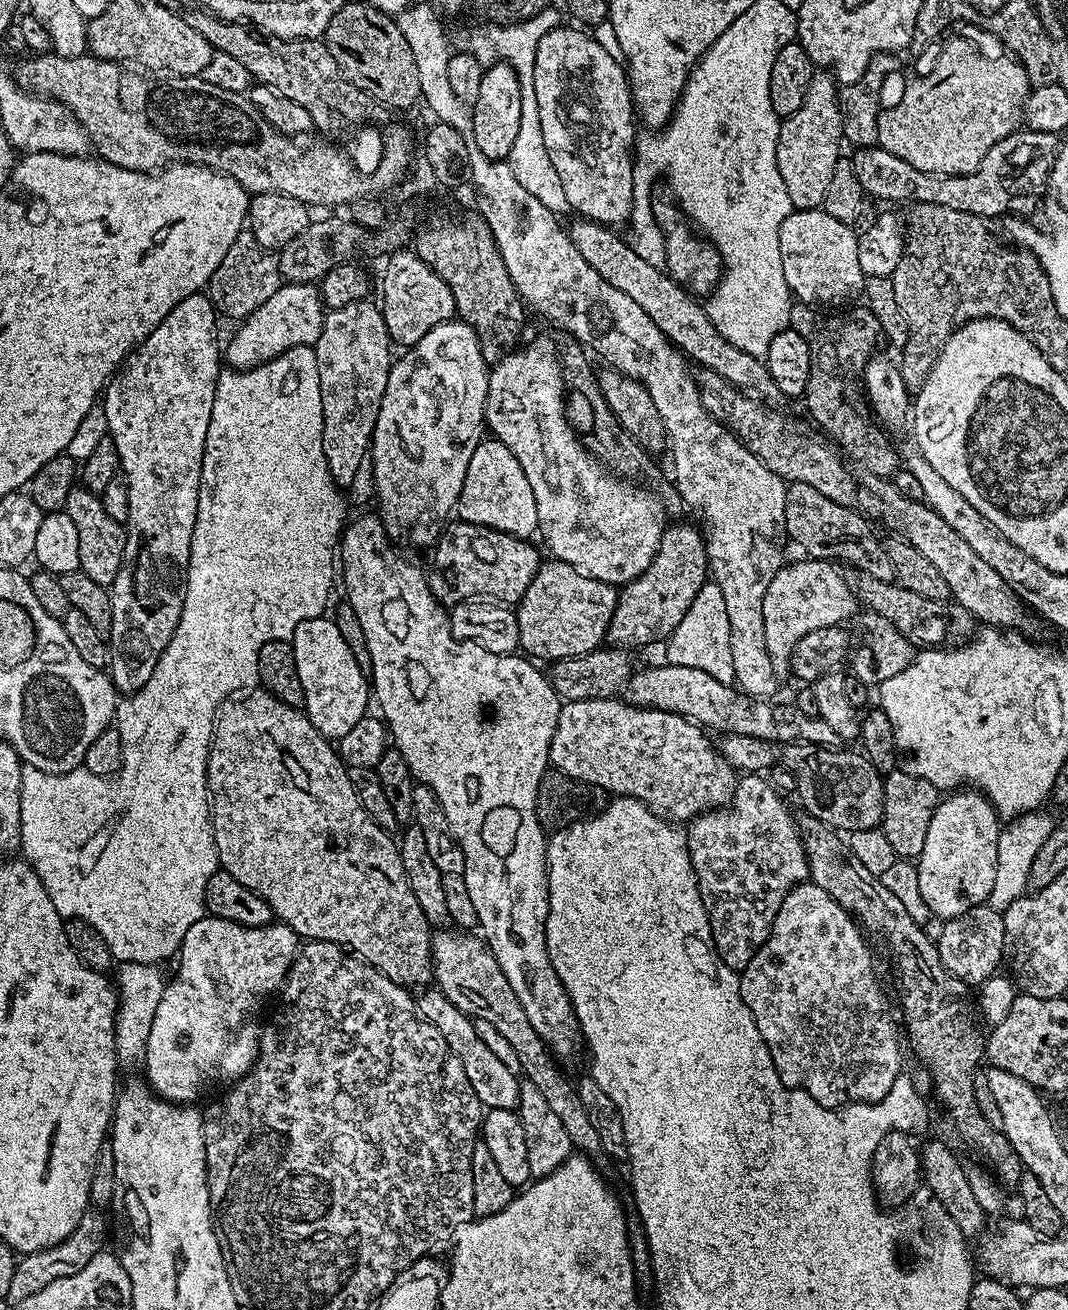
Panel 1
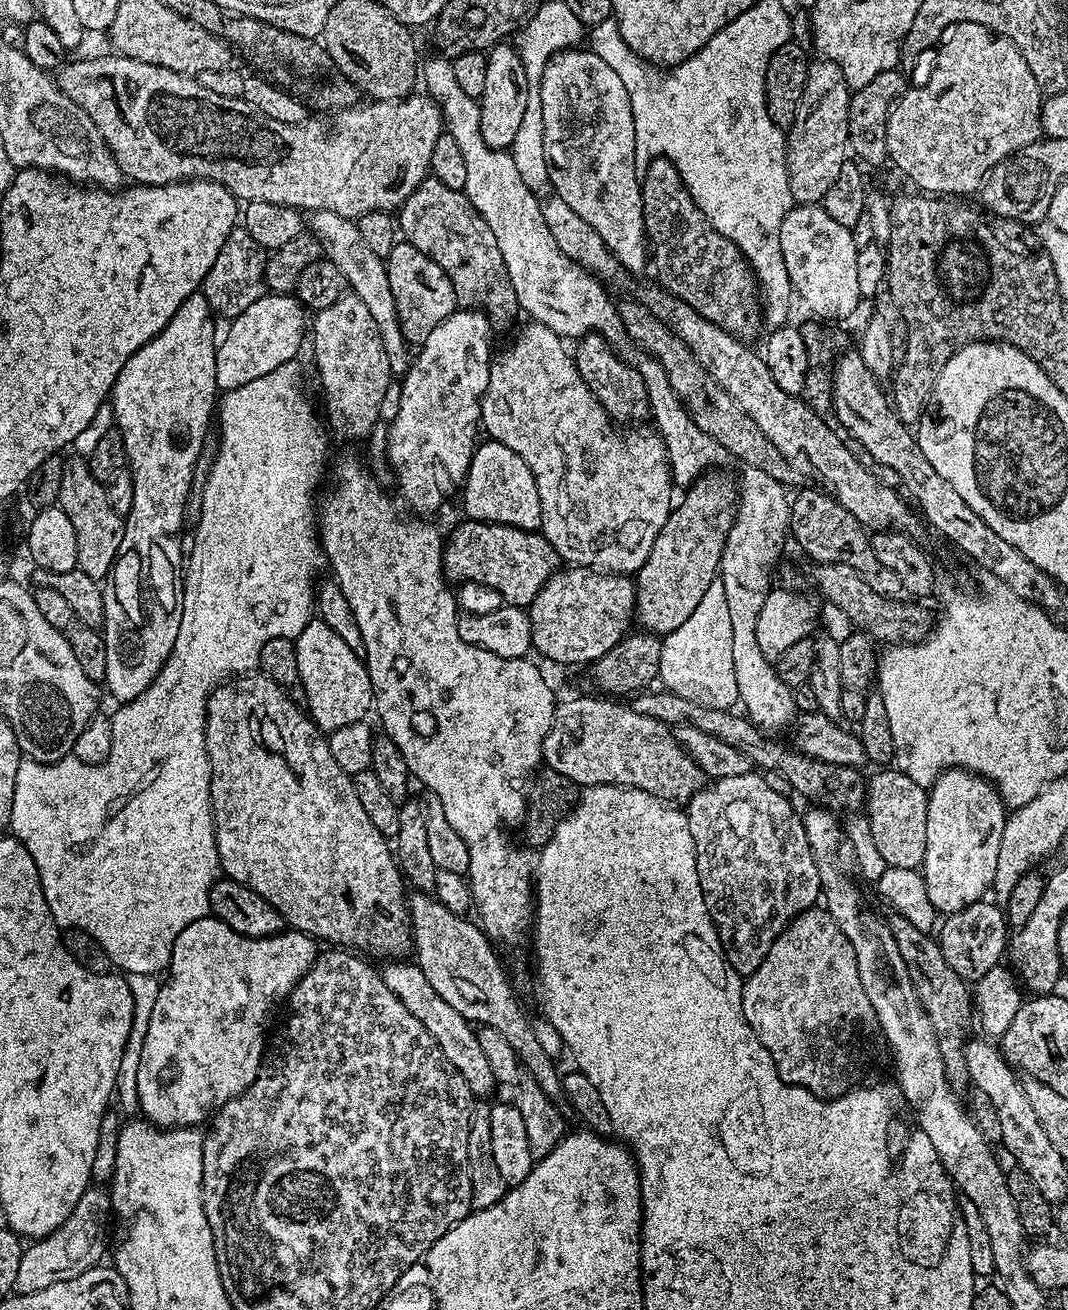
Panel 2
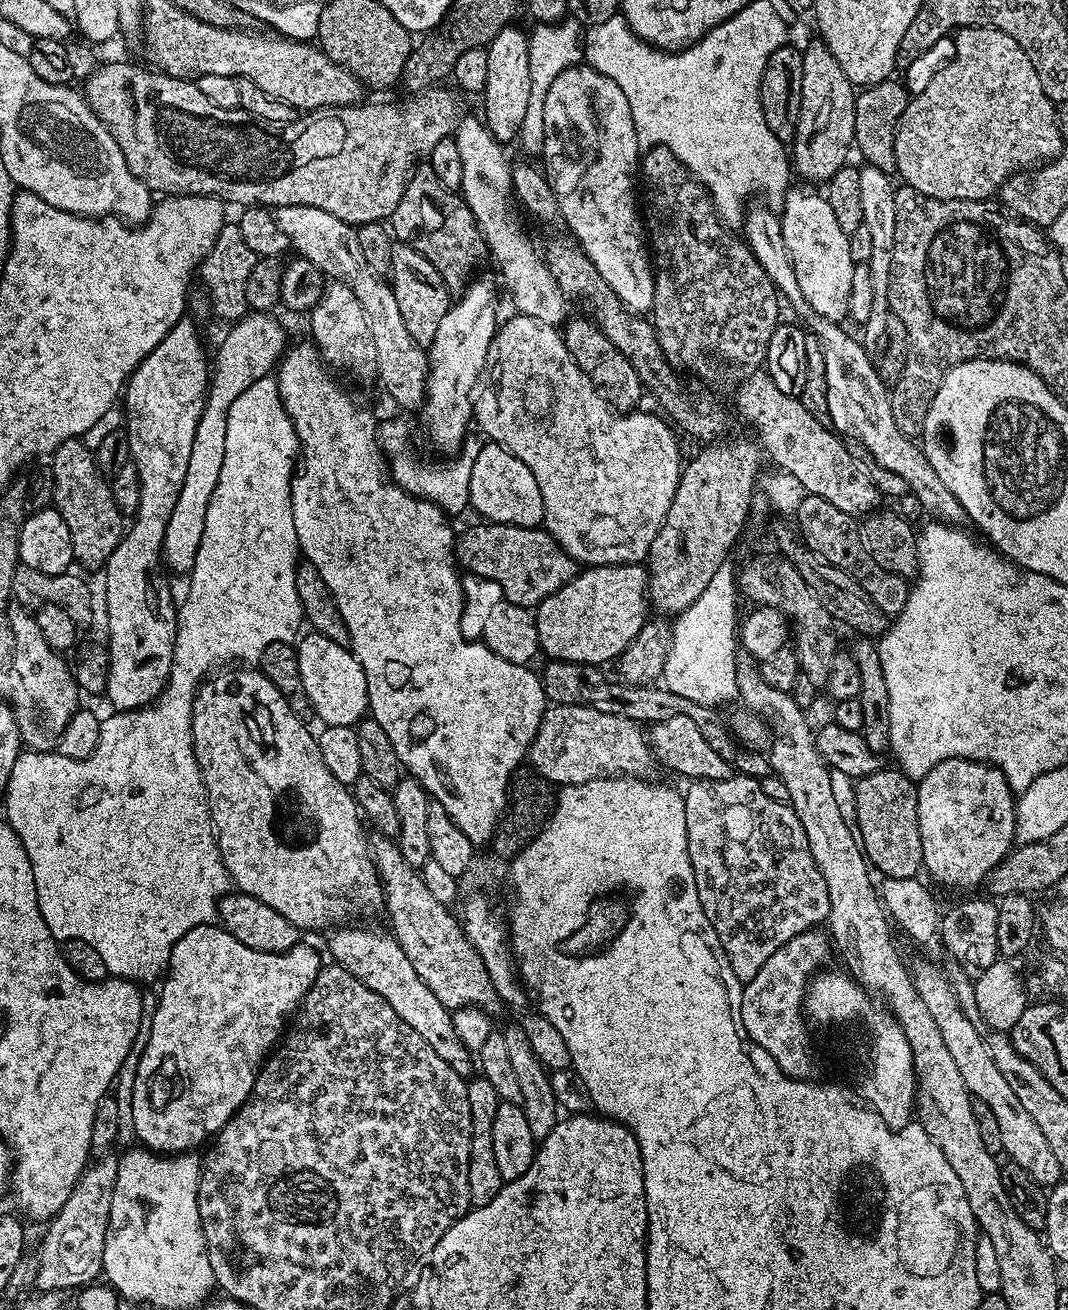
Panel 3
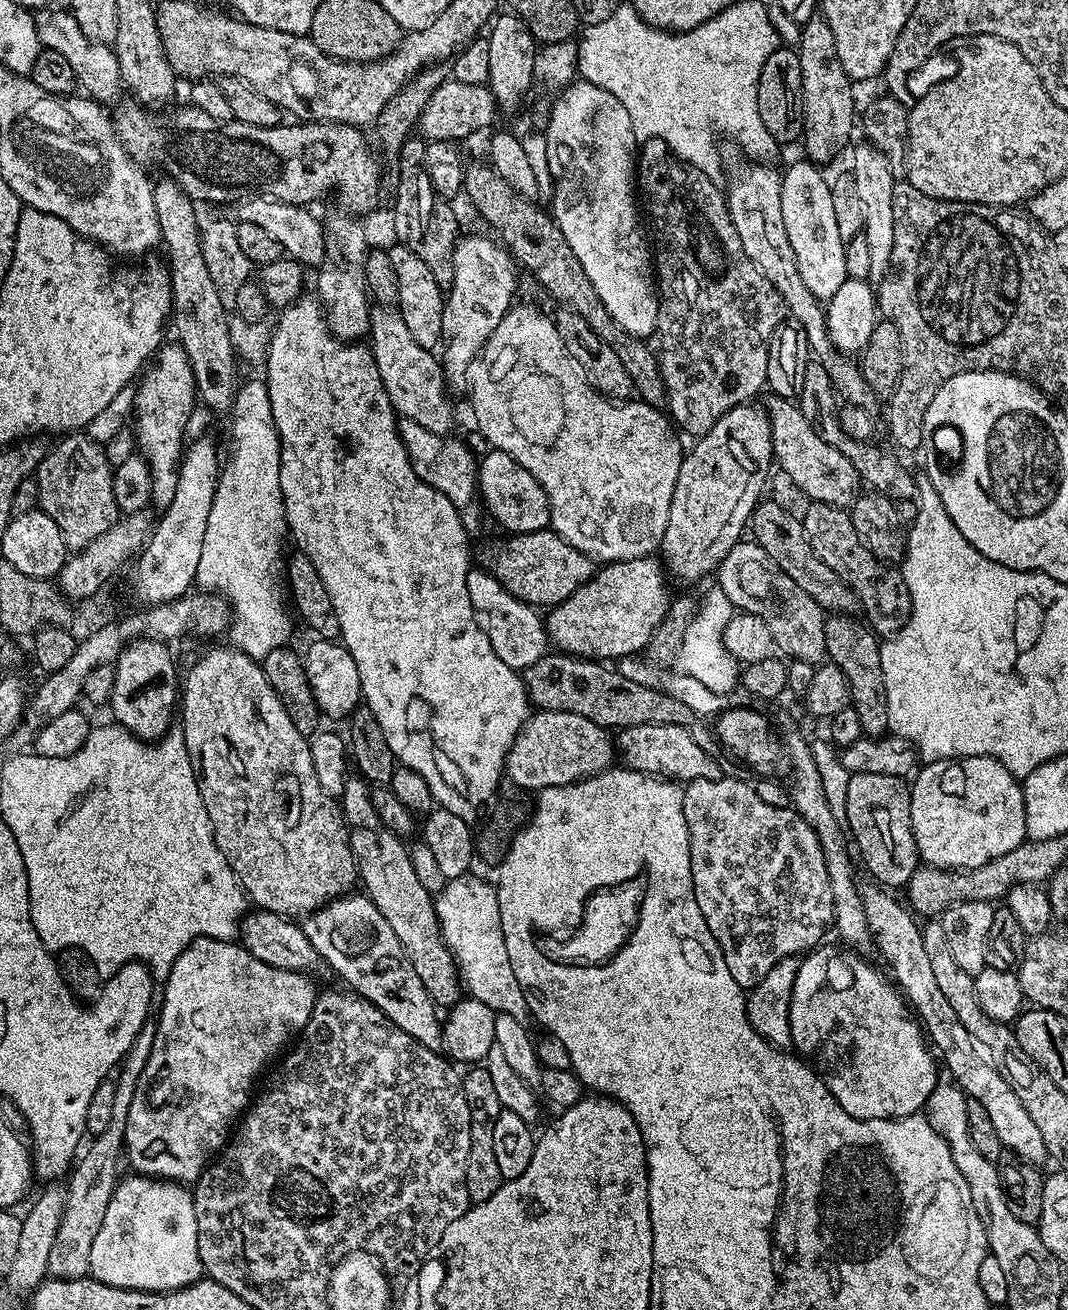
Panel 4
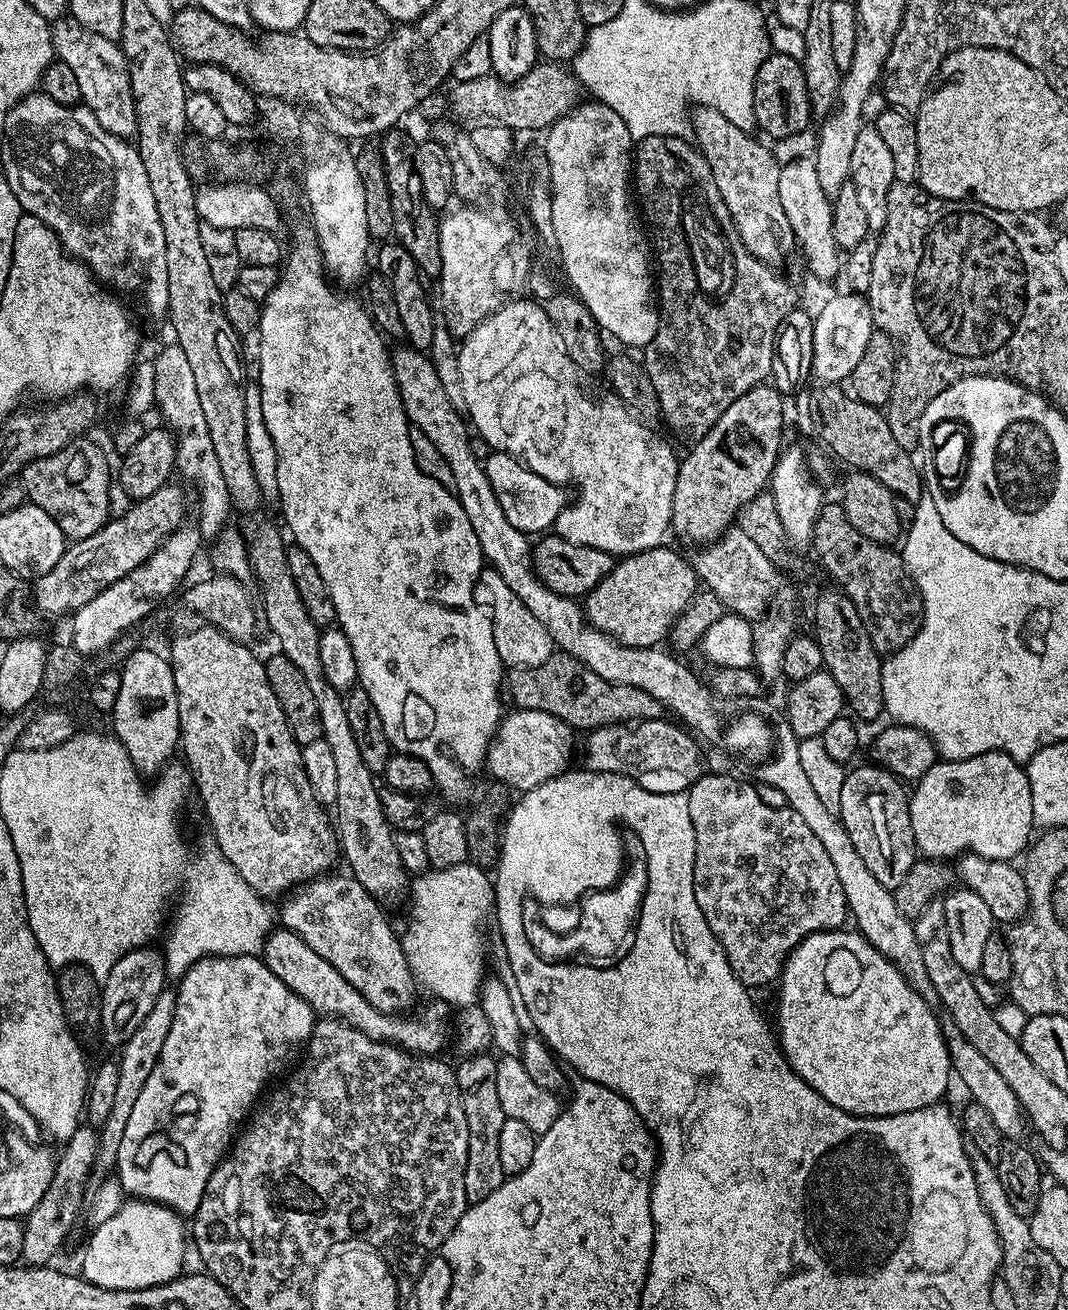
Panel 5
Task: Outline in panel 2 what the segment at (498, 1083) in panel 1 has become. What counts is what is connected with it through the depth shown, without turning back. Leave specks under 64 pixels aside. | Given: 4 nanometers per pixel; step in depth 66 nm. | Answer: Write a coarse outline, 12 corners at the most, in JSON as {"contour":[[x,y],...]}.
{"contour":[[415,962],[385,964],[386,986],[438,1042],[473,1097],[497,1091],[477,1029]]}

